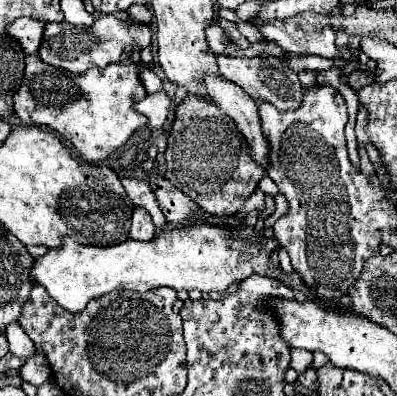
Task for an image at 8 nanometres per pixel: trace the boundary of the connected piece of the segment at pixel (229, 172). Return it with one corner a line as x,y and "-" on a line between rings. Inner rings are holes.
191,95
177,105
175,123
167,141
165,163
165,177
189,195
203,211
217,217
237,213
267,173
261,165
251,161
247,141
243,141
243,135
235,129
235,123
215,103
199,101
199,97

